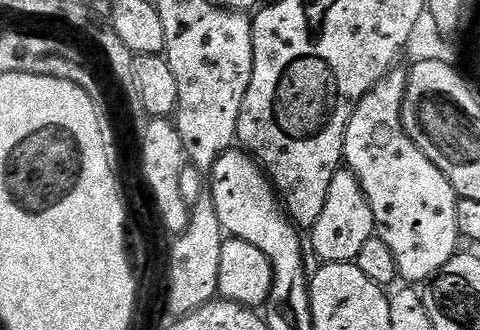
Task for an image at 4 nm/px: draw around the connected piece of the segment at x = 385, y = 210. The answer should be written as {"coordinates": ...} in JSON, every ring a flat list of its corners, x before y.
{"coordinates":[[393,68,358,103,346,127,343,164,362,183,374,211,375,236,390,247,397,274,408,283,428,283,456,256,462,234,454,187,404,130,400,116,407,86,407,72]]}

